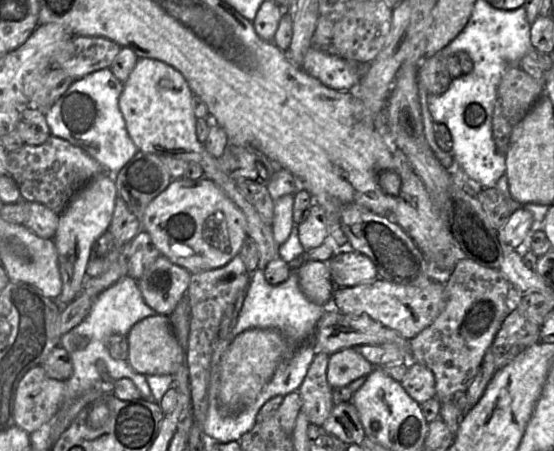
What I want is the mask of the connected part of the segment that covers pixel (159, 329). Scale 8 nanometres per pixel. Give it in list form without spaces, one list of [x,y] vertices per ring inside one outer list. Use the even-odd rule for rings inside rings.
[[[152,315],[135,323],[127,335],[128,358],[131,367],[143,375],[172,375],[186,362],[185,351],[173,333],[169,317]]]

